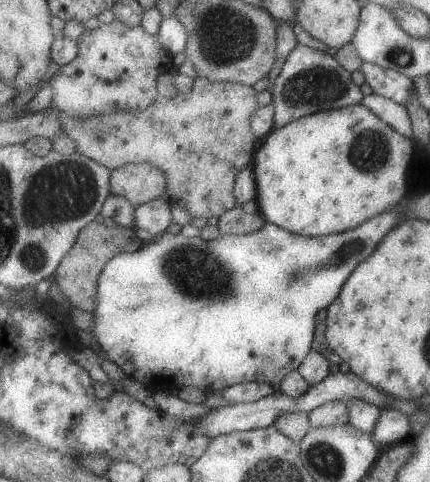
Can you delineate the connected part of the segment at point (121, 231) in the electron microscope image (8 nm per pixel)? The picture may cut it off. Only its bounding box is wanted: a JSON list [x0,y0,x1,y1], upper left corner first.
[55,221,146,312]

